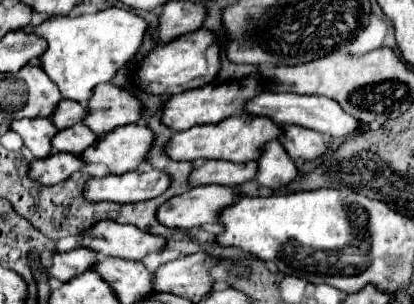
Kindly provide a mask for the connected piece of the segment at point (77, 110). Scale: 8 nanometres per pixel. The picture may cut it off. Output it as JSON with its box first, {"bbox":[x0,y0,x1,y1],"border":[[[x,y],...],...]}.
{"bbox":[49,100,85,130],"border":[[[61,100],[55,108],[55,112],[49,116],[49,120],[61,130],[67,126],[73,126],[77,122],[81,122],[85,116],[85,108],[73,100]]]}

